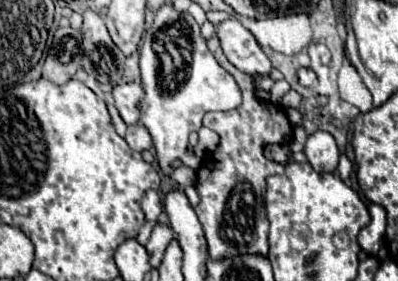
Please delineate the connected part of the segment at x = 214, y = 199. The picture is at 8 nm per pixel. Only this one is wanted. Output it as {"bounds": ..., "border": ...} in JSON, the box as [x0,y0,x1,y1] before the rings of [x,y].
{"bounds":[194,36,292,258],"border":[[[216,36],[208,40],[208,50],[214,54],[218,64],[236,78],[242,90],[242,104],[230,112],[206,112],[204,116],[204,126],[220,136],[220,144],[198,170],[196,190],[200,194],[200,204],[194,212],[204,228],[212,258],[226,258],[234,254],[268,254],[268,218],[264,210],[266,178],[272,174],[282,174],[284,166],[268,160],[264,156],[264,146],[274,142],[290,142],[292,124],[282,106],[260,102],[254,96],[254,76],[240,72],[226,60]]]}

